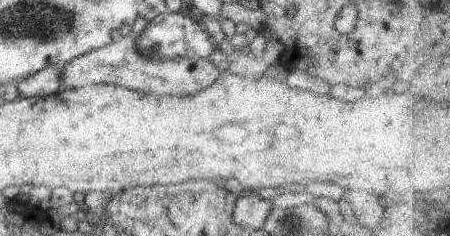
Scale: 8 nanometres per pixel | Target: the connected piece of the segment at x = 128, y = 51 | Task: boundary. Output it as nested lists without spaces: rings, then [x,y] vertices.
[[[127,36],[106,47],[89,54],[78,56],[61,65],[61,90],[66,87],[79,88],[109,83],[125,89],[157,96],[193,96],[215,84],[224,75],[215,68],[209,58],[171,58],[171,60],[153,60],[137,50],[137,38]]]

